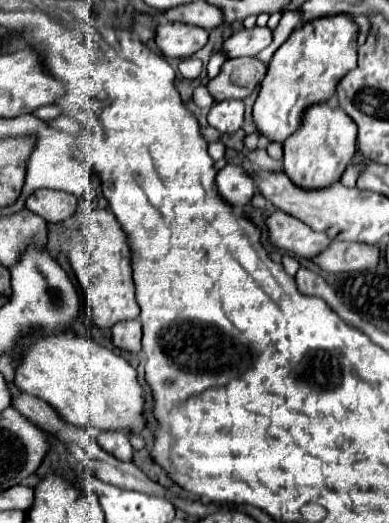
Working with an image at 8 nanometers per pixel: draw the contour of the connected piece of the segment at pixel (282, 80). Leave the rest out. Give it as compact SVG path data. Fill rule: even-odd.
M330 16L330 20L312 20L310 24L304 24L302 28L298 28L298 32L290 34L290 40L286 40L278 48L278 52L272 56L272 60L268 64L268 72L260 84L260 94L258 94L254 110L252 110L254 124L256 124L256 130L260 136L264 136L270 142L282 144L288 136L292 136L292 132L298 130L306 108L310 108L318 102L326 102L334 96L336 84L356 64L356 48L358 48L356 36L358 36L358 28L348 16Z

